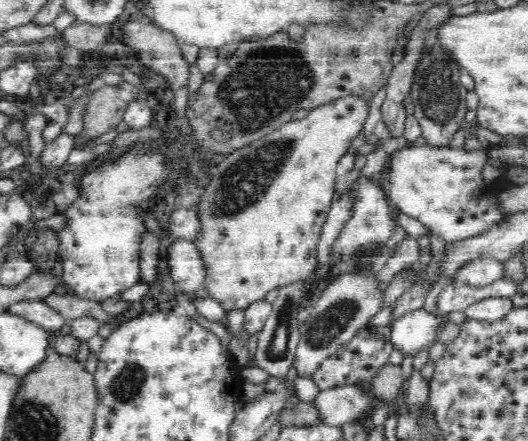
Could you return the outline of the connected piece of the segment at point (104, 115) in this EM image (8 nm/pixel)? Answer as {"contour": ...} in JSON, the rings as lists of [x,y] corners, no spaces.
{"contour":[[[105,86],[97,92],[94,92],[84,113],[83,131],[74,136],[73,147],[75,147],[75,149],[81,149],[81,151],[85,149],[85,151],[87,151],[87,149],[91,149],[91,147],[97,147],[97,145],[93,145],[95,139],[99,139],[99,137],[103,137],[105,133],[115,130],[119,124],[124,121],[124,114],[127,110],[128,103],[122,101],[118,95],[119,89],[112,86]]]}

